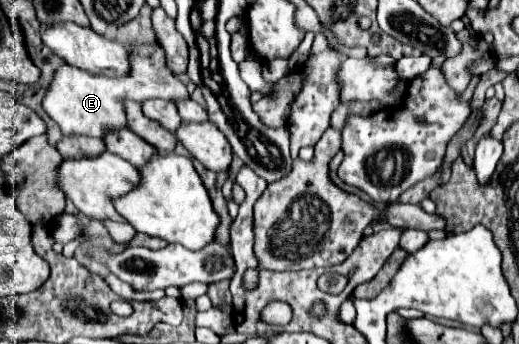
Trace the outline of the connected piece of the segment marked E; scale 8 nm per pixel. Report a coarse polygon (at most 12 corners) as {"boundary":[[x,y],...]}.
{"boundary":[[160,45],[134,47],[130,77],[64,65],[44,97],[66,137],[126,127],[120,99],[184,101]]}

